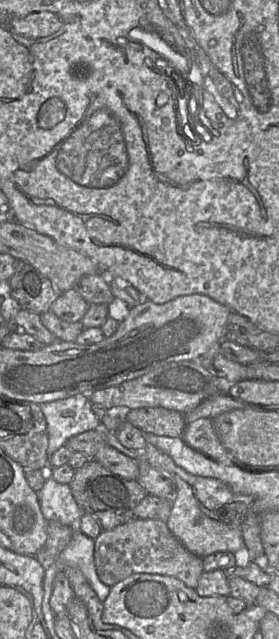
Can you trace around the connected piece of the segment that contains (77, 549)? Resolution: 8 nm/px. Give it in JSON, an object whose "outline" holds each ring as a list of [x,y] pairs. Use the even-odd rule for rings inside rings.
{"outline":[[[76,526],[72,527],[72,538],[67,547],[55,561],[56,574],[63,572],[65,567],[79,569],[87,579],[91,588],[103,602],[110,592],[110,587],[98,577],[94,562],[94,542],[91,537],[84,535]]]}

